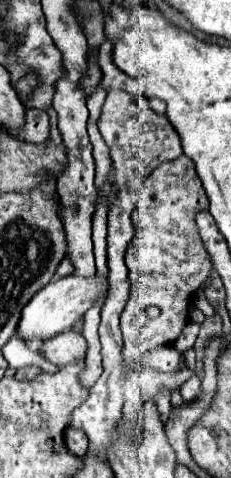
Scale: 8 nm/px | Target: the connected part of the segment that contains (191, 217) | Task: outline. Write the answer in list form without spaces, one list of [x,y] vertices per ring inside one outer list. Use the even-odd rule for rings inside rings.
[[[179,156],[177,160],[165,162],[161,168],[153,170],[139,192],[137,210],[131,215],[135,224],[135,238],[131,240],[125,254],[131,280],[131,296],[125,310],[121,312],[121,332],[125,342],[122,357],[125,358],[125,364],[135,366],[131,392],[139,398],[139,402],[157,400],[161,386],[173,390],[191,376],[189,370],[177,374],[161,374],[157,370],[145,368],[139,364],[139,356],[149,348],[175,342],[189,320],[187,308],[189,300],[193,300],[193,292],[213,270],[211,258],[207,256],[195,226],[195,214],[207,206],[209,198],[195,172],[193,160]],[[147,306],[161,308],[159,318],[147,318]]]

